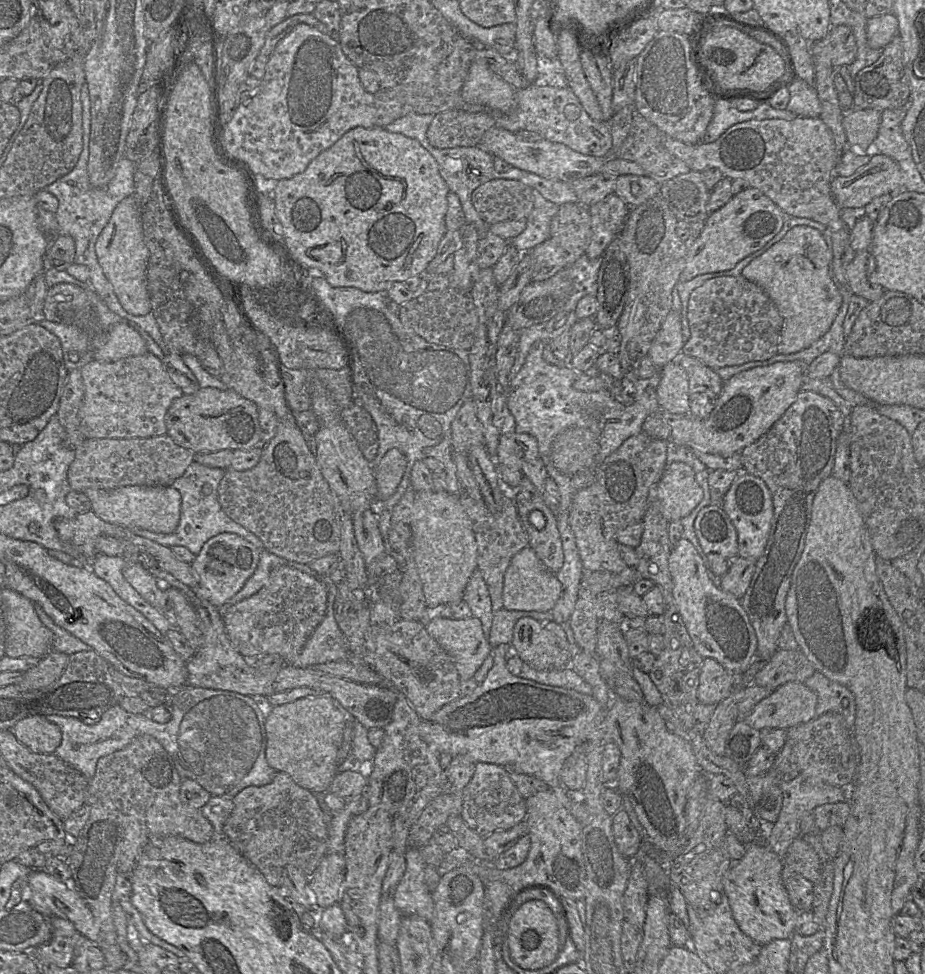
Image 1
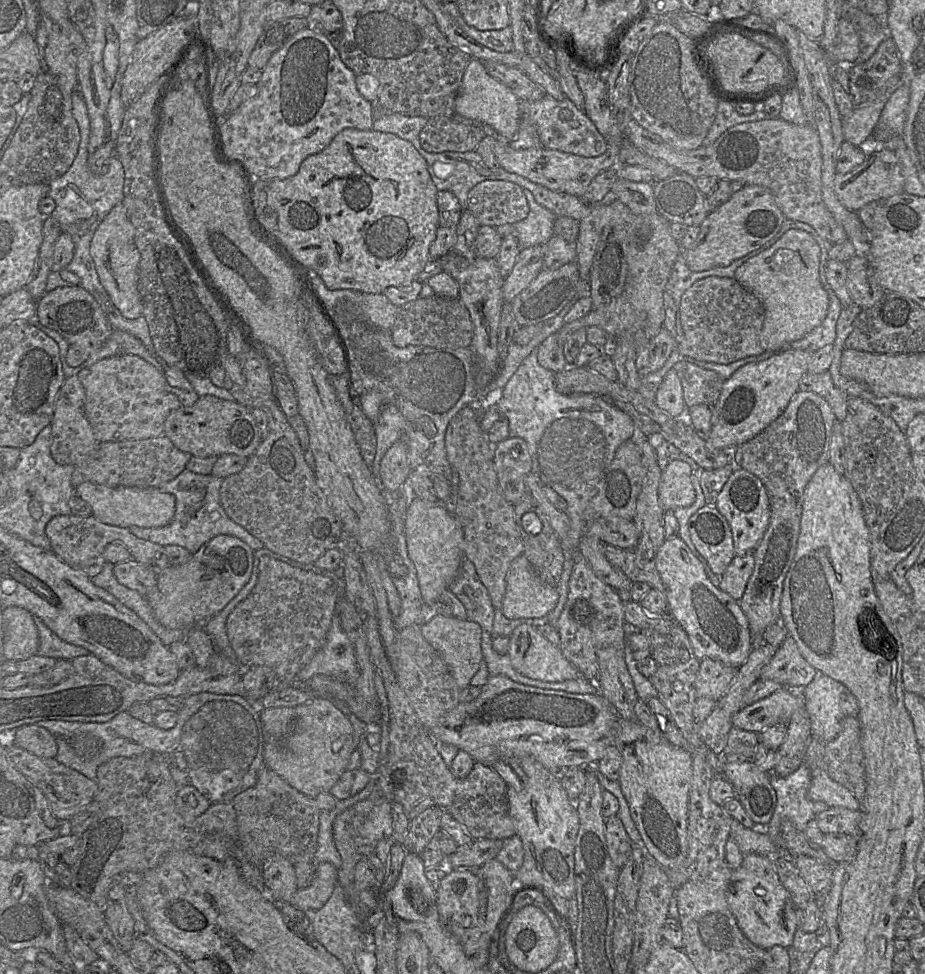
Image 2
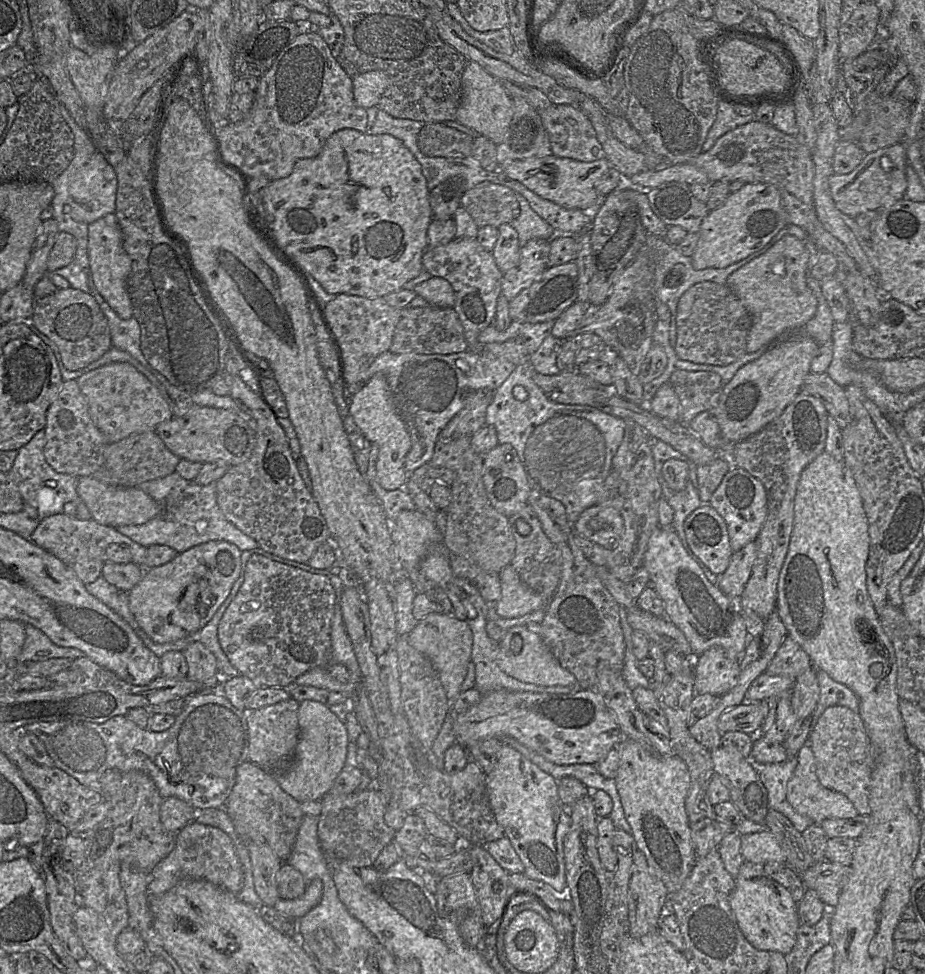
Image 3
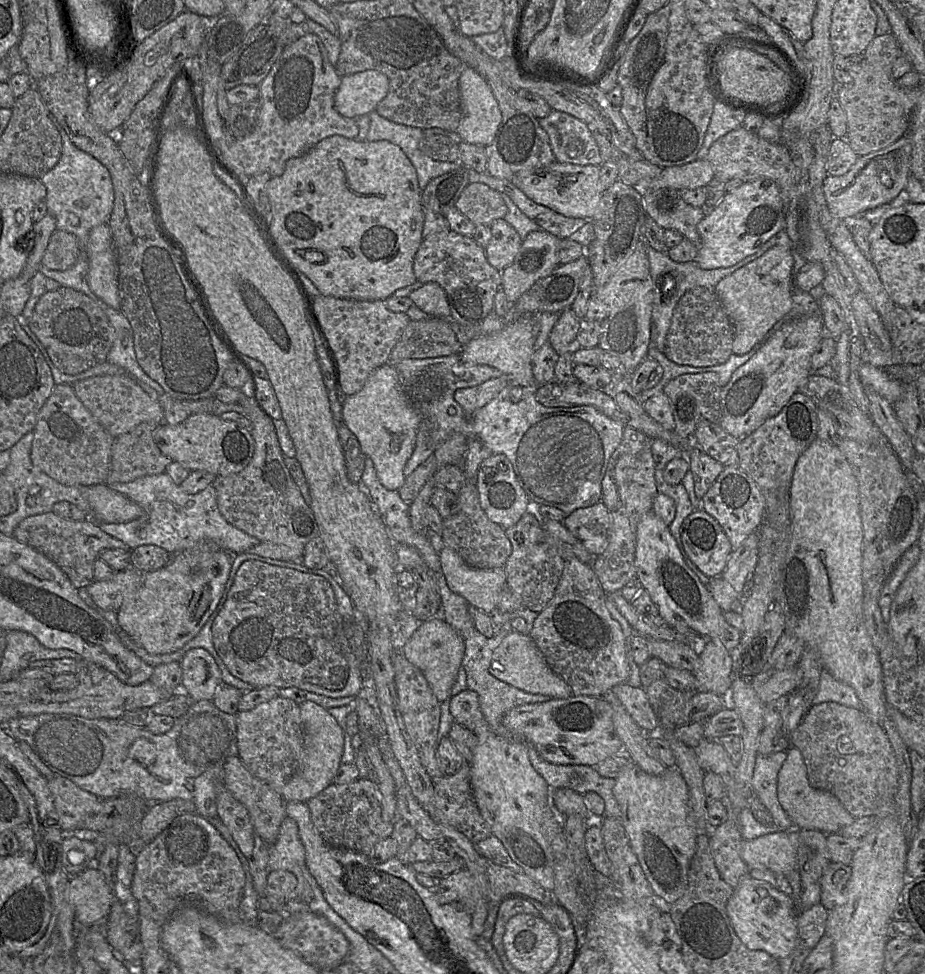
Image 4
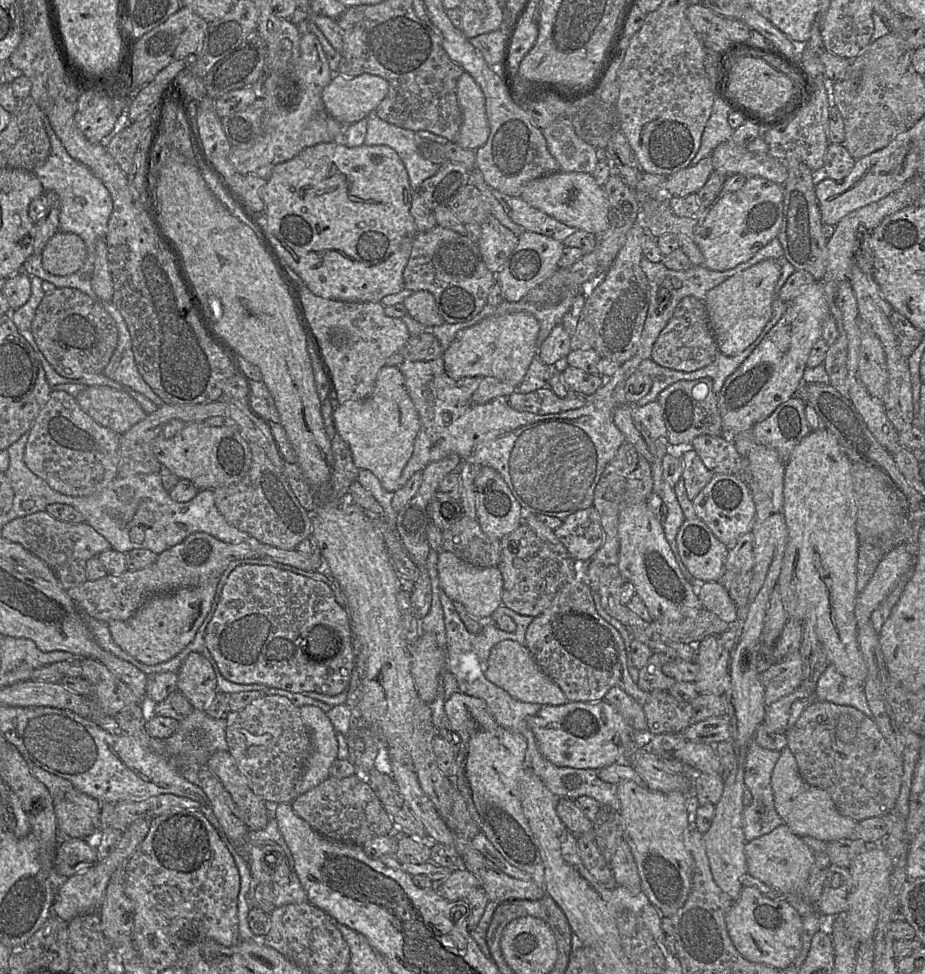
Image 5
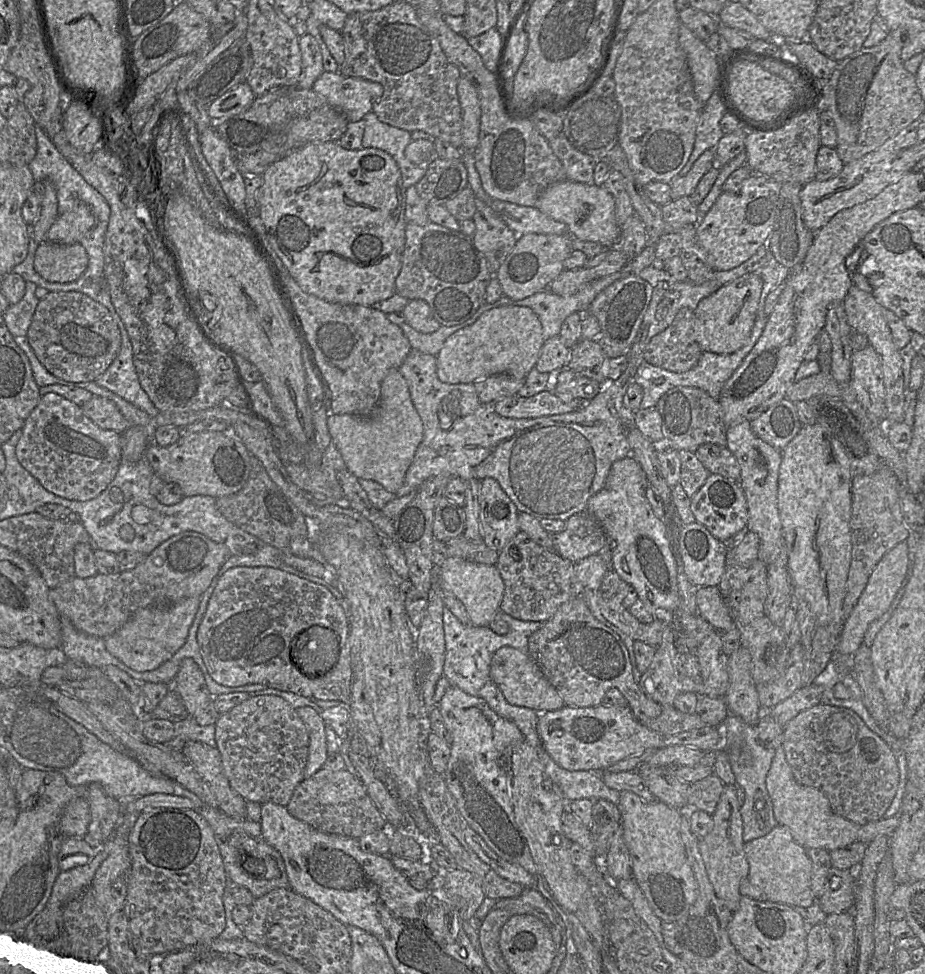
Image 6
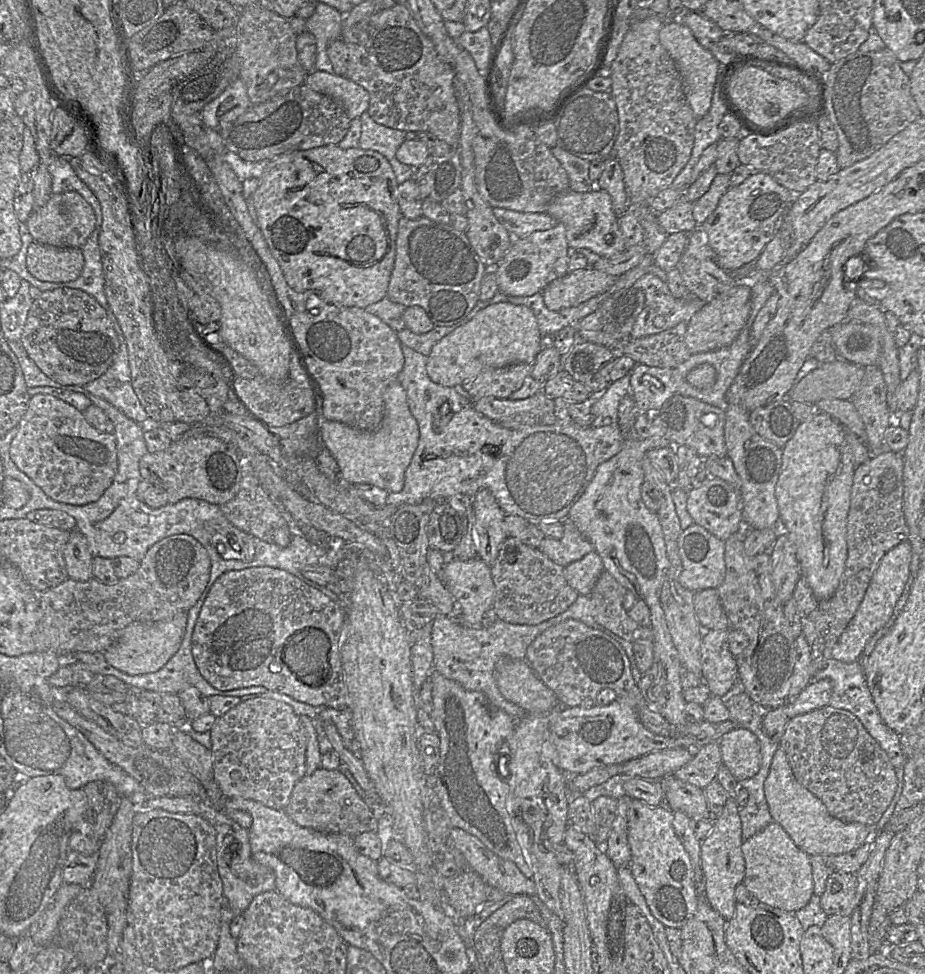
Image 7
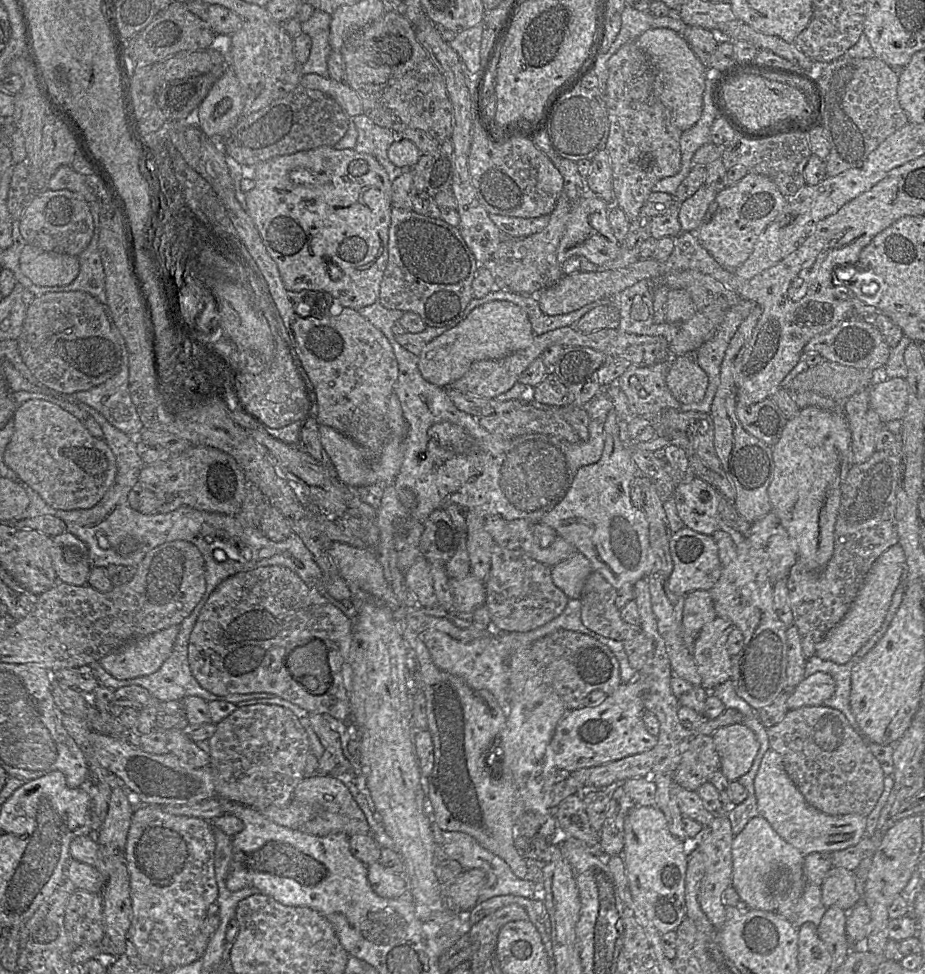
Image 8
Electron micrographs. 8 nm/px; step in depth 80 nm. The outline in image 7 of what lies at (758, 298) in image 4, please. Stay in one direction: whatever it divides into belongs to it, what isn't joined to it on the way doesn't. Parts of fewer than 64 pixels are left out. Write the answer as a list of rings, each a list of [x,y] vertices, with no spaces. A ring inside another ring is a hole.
[[[738,283],[696,311],[686,325],[684,343],[691,354],[718,350],[732,343],[744,328],[749,317],[751,287]]]

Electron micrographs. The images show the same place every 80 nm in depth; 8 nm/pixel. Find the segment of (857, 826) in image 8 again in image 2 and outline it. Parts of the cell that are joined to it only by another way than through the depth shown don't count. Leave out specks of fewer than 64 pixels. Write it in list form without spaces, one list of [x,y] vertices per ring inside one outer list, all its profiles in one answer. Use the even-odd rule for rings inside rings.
[[[825,769],[811,770],[808,796],[813,801],[822,801],[828,807],[840,806],[850,810],[860,810],[856,797],[843,785],[832,780]]]

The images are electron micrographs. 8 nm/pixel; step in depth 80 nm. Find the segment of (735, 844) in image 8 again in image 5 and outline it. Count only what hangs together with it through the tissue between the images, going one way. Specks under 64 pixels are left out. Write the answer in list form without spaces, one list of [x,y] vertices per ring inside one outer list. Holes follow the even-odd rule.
[[[785,824],[776,827],[766,835],[746,842],[744,852],[747,874],[784,895],[800,895],[807,899],[807,879],[814,857],[803,839]]]

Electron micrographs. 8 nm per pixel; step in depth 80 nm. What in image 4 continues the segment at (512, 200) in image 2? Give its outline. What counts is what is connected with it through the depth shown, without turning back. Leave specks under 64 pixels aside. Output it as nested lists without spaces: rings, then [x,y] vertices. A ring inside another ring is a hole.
[[[469,183],[456,201],[455,208],[475,226],[490,226],[508,212],[502,194],[483,183]]]

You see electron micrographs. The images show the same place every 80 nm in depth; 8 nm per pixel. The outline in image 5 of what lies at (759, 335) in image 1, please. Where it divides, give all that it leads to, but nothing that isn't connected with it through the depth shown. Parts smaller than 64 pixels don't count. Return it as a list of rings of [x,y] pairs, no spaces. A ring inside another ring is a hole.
[[[686,296],[679,302],[672,318],[653,344],[650,359],[665,368],[692,372],[711,364],[718,353],[704,300]]]

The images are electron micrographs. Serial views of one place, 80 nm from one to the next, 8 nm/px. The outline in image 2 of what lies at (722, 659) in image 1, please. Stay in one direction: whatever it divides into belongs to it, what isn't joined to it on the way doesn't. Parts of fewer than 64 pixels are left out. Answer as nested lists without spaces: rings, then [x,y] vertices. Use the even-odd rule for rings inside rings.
[[[679,537],[665,540],[656,567],[666,588],[670,615],[686,631],[696,658],[714,658],[738,669],[753,649],[749,623],[739,602],[713,585],[703,564]]]

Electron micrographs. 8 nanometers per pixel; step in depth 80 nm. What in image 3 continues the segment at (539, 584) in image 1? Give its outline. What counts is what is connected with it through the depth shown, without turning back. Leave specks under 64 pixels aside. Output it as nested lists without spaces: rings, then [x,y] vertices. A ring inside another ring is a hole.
[[[511,565],[501,571],[500,581],[501,597],[496,610],[501,617],[512,619],[546,608],[547,602],[522,582]]]

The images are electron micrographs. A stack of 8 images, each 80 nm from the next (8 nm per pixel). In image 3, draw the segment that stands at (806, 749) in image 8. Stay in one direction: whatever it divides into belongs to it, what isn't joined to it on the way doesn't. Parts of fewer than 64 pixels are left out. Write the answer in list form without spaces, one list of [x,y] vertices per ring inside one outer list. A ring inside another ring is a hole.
[[[845,706],[826,708],[814,723],[806,744],[813,751],[816,775],[820,783],[844,794],[860,815],[870,815],[869,794],[874,756],[859,713]]]

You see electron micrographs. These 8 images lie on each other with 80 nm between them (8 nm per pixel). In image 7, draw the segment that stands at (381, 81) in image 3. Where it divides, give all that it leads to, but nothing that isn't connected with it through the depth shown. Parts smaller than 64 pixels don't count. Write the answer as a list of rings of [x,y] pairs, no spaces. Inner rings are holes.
[[[312,71],[307,73],[304,84],[340,102],[350,120],[359,118],[369,107],[368,91],[345,76]]]

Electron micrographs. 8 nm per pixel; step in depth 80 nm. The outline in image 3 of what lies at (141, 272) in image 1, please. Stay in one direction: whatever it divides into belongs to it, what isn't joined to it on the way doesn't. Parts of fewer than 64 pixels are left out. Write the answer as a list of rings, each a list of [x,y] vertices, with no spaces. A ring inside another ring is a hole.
[[[109,213],[90,224],[87,250],[97,292],[121,319],[132,318],[133,309],[126,288],[127,278],[131,271],[131,258],[124,249],[123,233],[115,213]]]

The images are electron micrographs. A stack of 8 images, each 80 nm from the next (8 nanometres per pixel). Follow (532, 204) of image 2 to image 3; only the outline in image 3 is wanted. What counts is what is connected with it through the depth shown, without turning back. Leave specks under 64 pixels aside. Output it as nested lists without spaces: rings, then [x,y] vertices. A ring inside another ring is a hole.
[[[516,195],[520,214],[510,224],[518,232],[521,246],[534,238],[552,239],[557,231],[530,207],[529,202],[522,195]]]

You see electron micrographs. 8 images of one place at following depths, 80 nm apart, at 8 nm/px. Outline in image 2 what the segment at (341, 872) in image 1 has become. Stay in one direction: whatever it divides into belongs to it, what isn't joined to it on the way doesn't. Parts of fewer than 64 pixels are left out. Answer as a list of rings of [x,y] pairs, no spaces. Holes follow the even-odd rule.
[[[321,862],[310,885],[293,894],[289,903],[304,912],[317,911],[329,900],[337,884],[338,869],[329,862]]]

